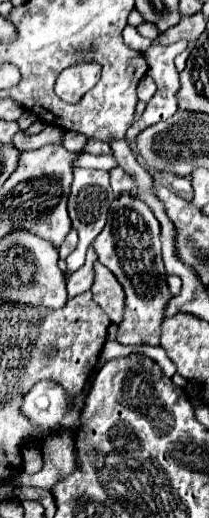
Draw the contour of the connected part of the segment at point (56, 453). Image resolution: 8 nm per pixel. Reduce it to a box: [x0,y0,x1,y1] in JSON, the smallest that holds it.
[17,429,75,489]

